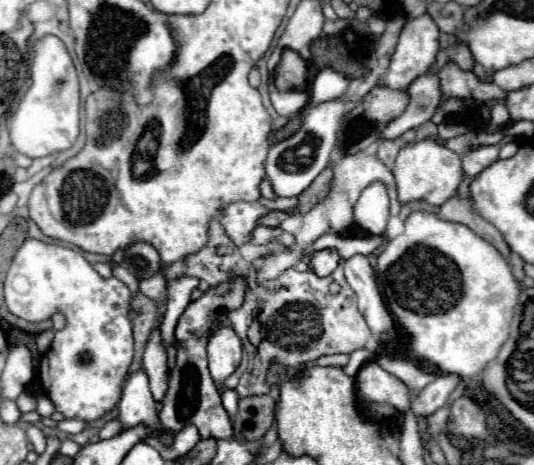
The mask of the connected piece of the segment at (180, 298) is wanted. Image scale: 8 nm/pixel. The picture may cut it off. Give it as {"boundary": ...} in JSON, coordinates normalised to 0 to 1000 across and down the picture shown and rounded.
{"boundary":[[[335,596],[331,604],[320,604],[313,613],[313,665],[305,677],[305,690],[298,699],[301,716],[301,742],[316,751],[324,742],[324,712],[331,699],[335,677],[346,669],[346,660],[358,647],[358,626],[373,613],[373,600],[365,596]]]}

